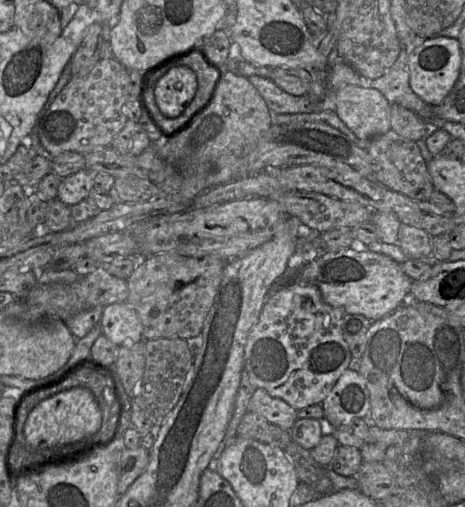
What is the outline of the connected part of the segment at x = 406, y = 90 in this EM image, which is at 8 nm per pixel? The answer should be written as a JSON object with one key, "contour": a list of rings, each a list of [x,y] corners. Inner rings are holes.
{"contour":[[[403,48],[395,63],[368,88],[380,91],[390,104],[401,105],[417,114],[426,124],[444,121],[436,117],[433,106],[424,103],[409,84],[408,50]]]}

